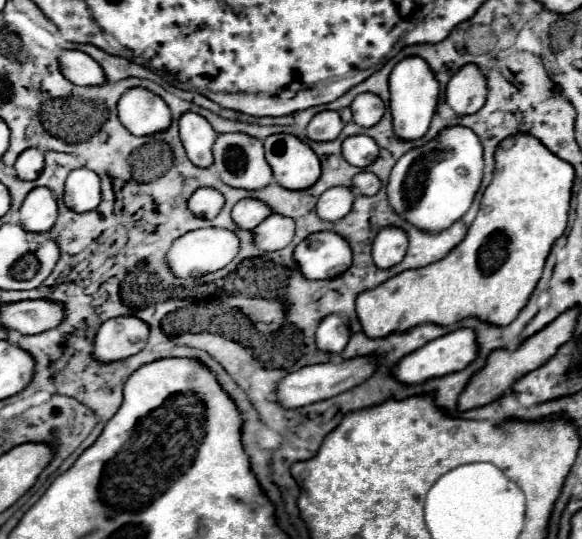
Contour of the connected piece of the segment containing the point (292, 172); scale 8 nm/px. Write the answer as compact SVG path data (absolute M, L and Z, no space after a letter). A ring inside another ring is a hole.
M277 133L277 135L269 135L265 141L265 157L267 157L267 163L271 165L273 169L273 179L285 187L285 189L307 189L311 187L319 177L321 177L321 163L319 163L319 157L315 155L315 151L303 143L299 137L295 135L287 135L287 133Z

